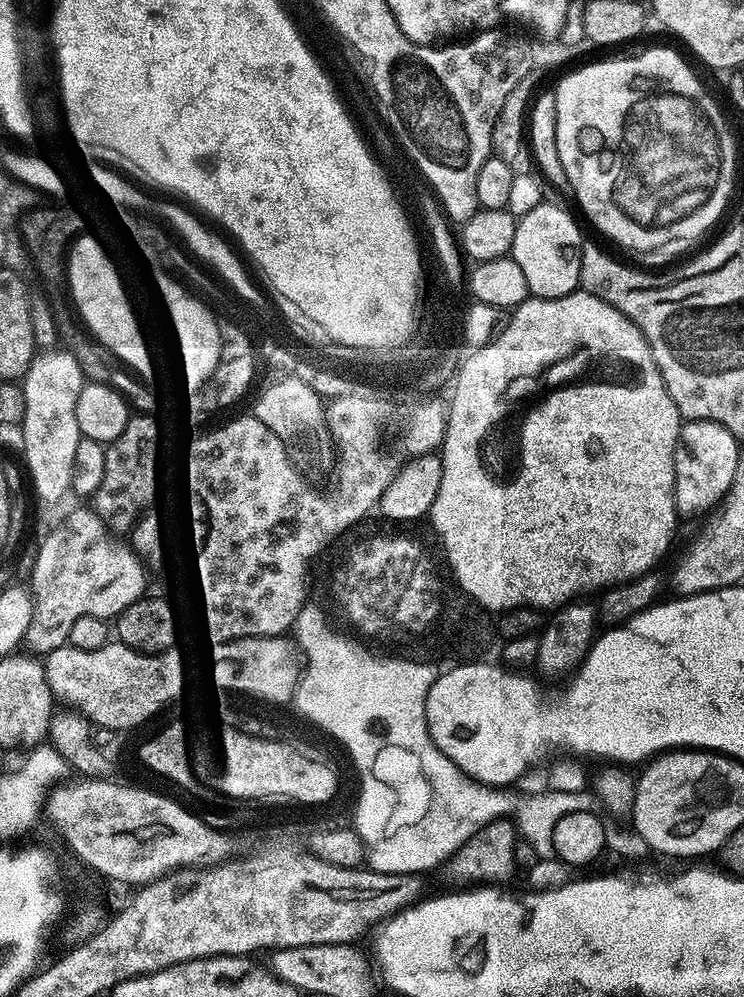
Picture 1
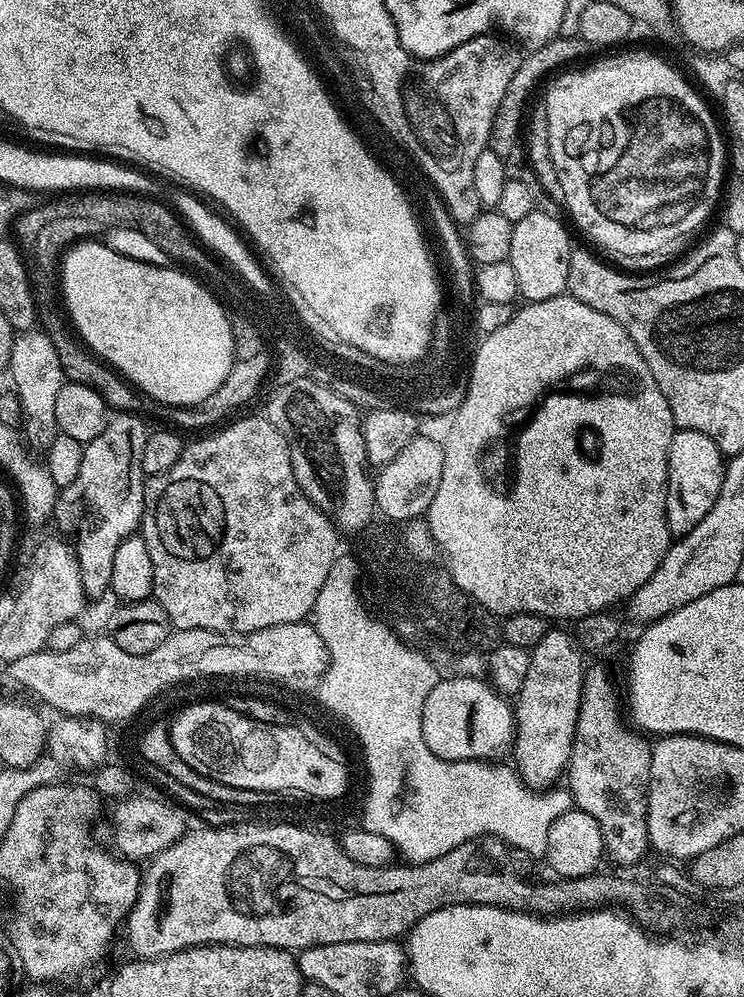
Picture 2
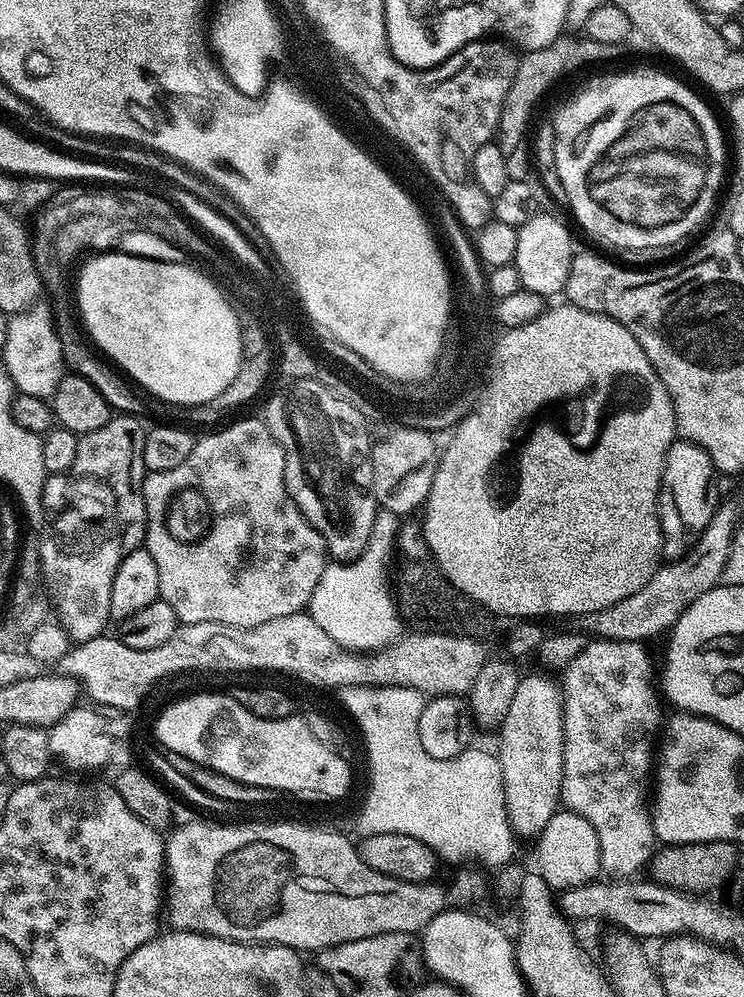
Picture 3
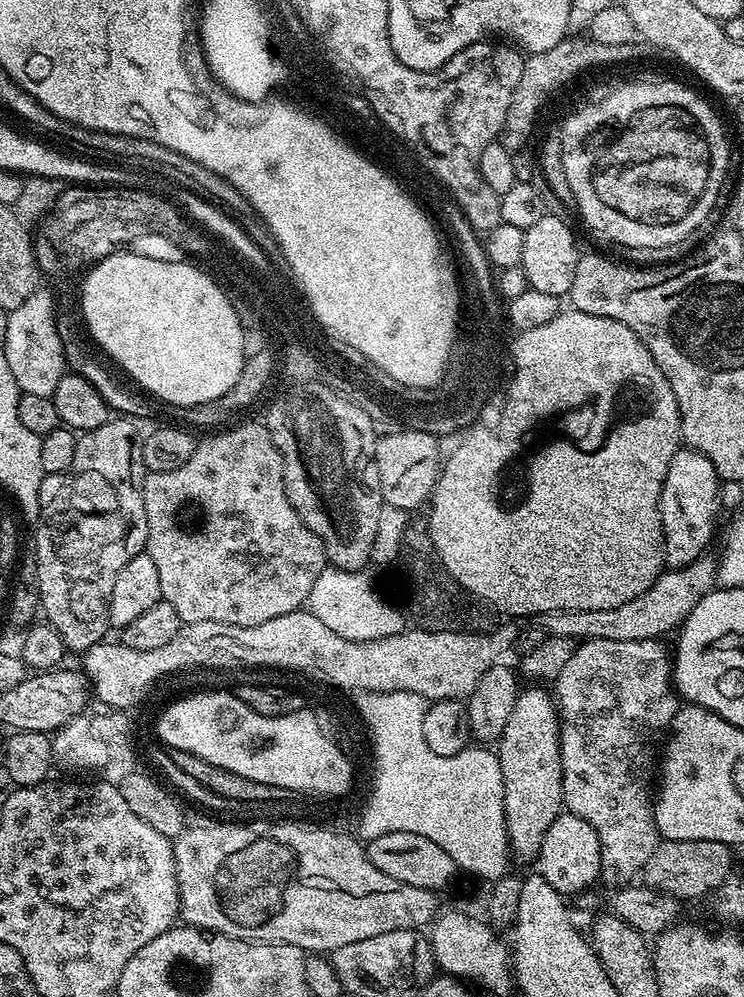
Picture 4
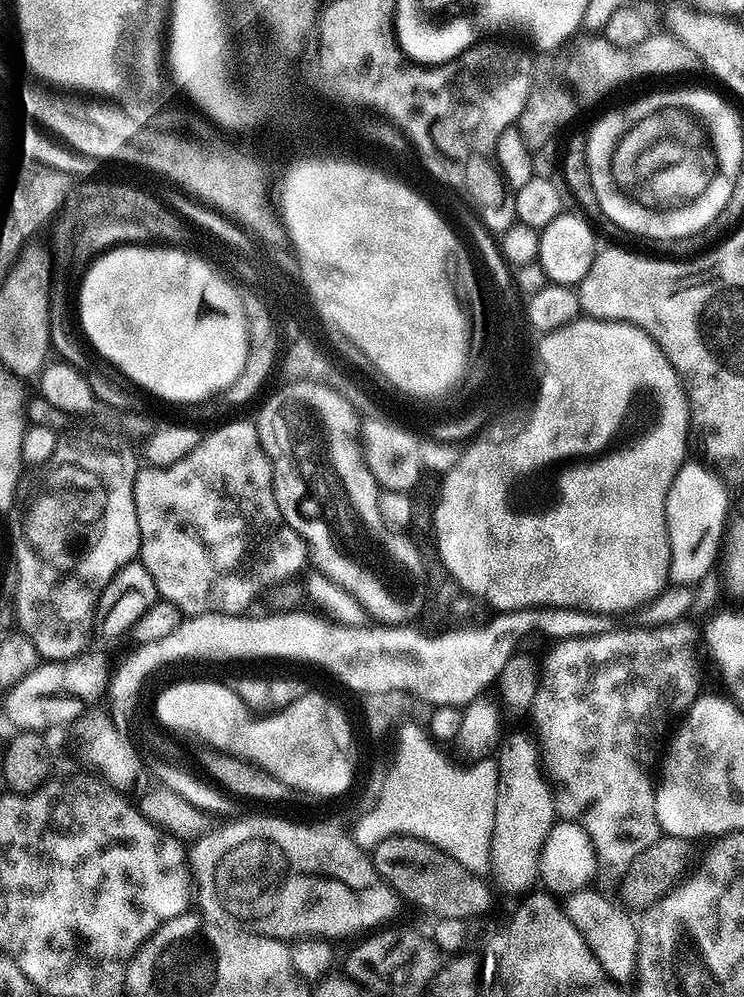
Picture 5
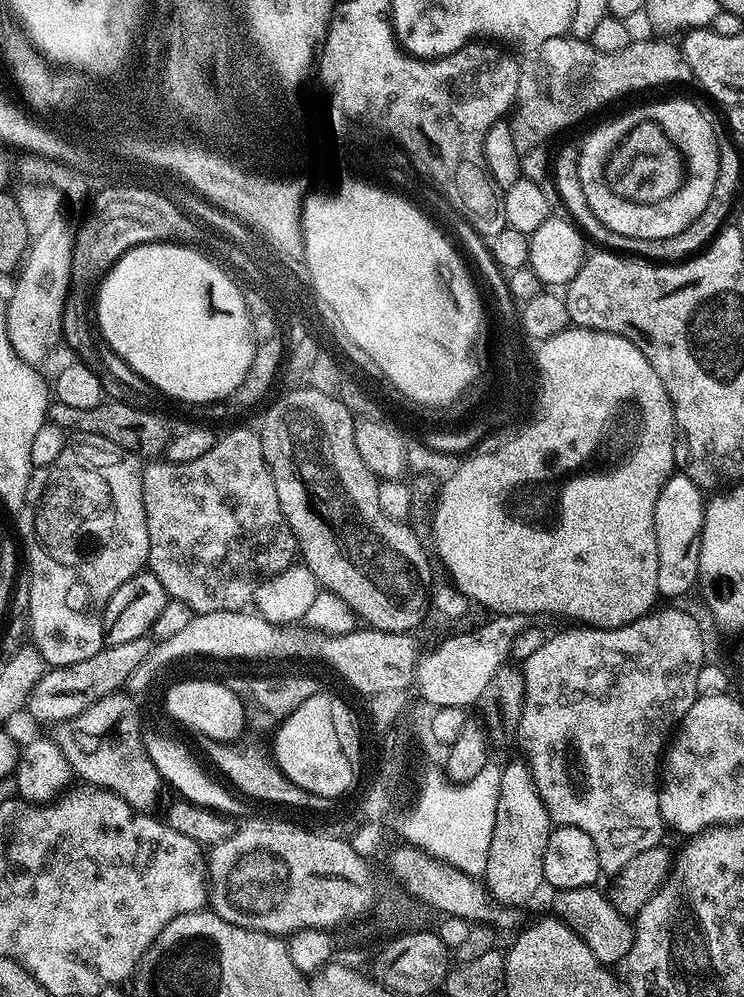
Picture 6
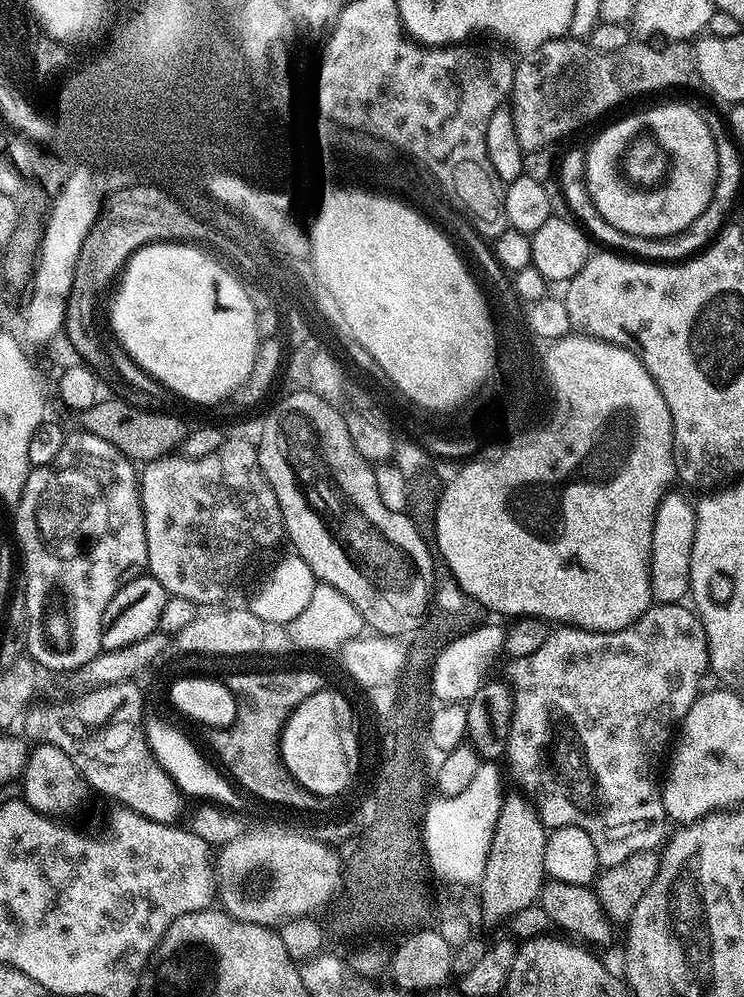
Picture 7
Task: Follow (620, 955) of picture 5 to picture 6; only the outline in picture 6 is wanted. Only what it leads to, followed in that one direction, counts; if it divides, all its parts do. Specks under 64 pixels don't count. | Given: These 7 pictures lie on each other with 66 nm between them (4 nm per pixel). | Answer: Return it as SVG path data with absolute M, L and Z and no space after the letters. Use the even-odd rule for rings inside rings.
M578 887L557 889L552 894L551 911L557 919L570 925L571 929L587 943L591 953L601 964L612 964L625 961L632 948L635 929L629 919L617 910L607 895L597 887Z

